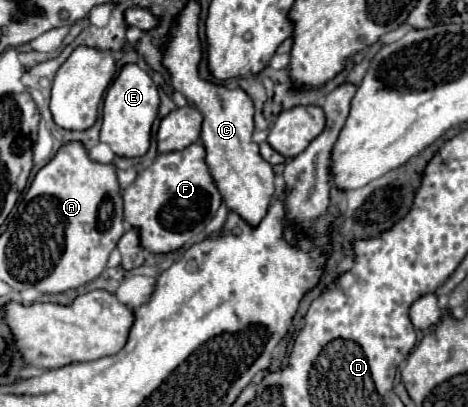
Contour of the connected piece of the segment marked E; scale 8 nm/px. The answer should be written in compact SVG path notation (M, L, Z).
M126 65L120 75L110 85L104 97L104 113L102 113L102 129L100 141L110 145L110 149L118 157L142 157L150 149L152 125L158 117L160 95L152 81L152 77L138 65Z

